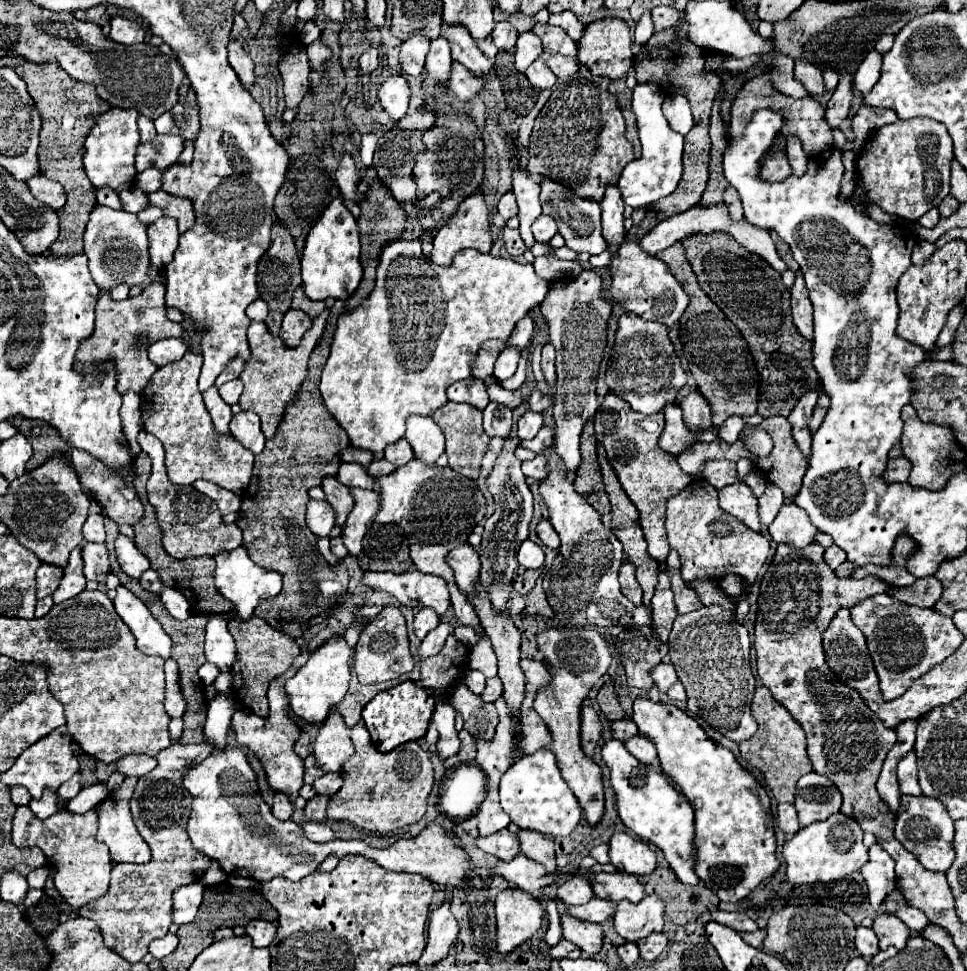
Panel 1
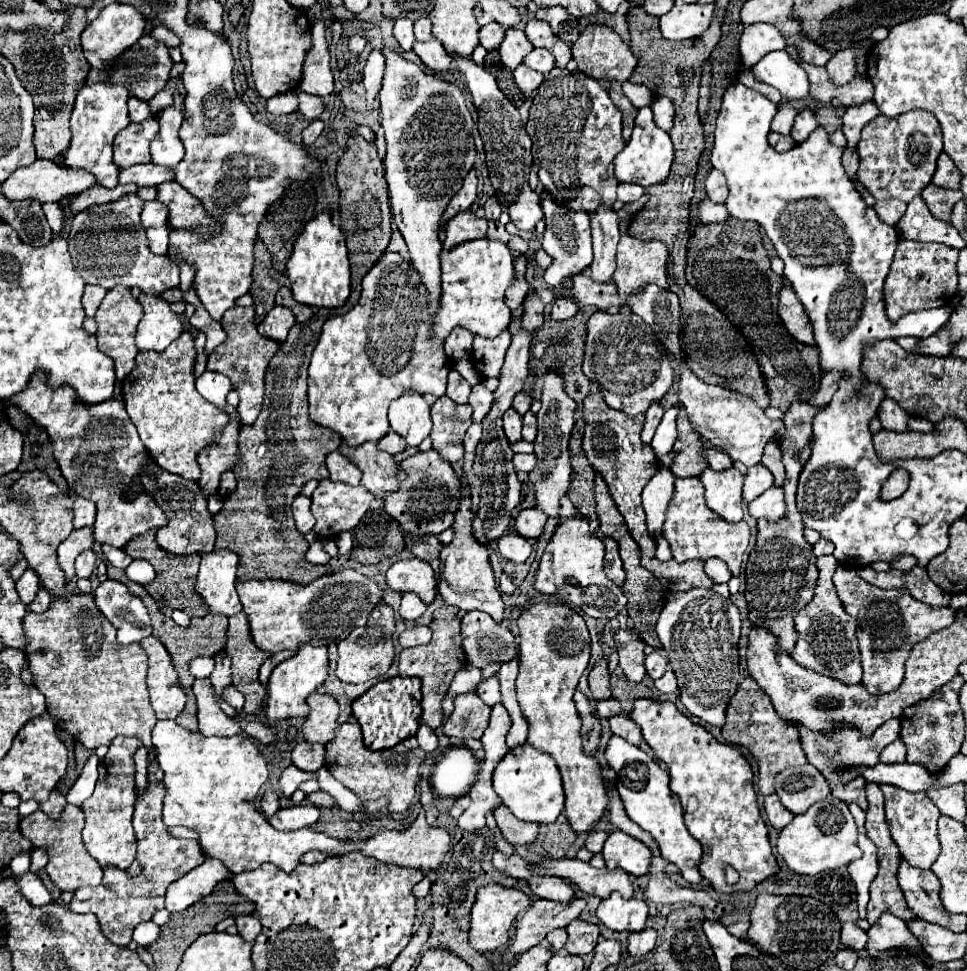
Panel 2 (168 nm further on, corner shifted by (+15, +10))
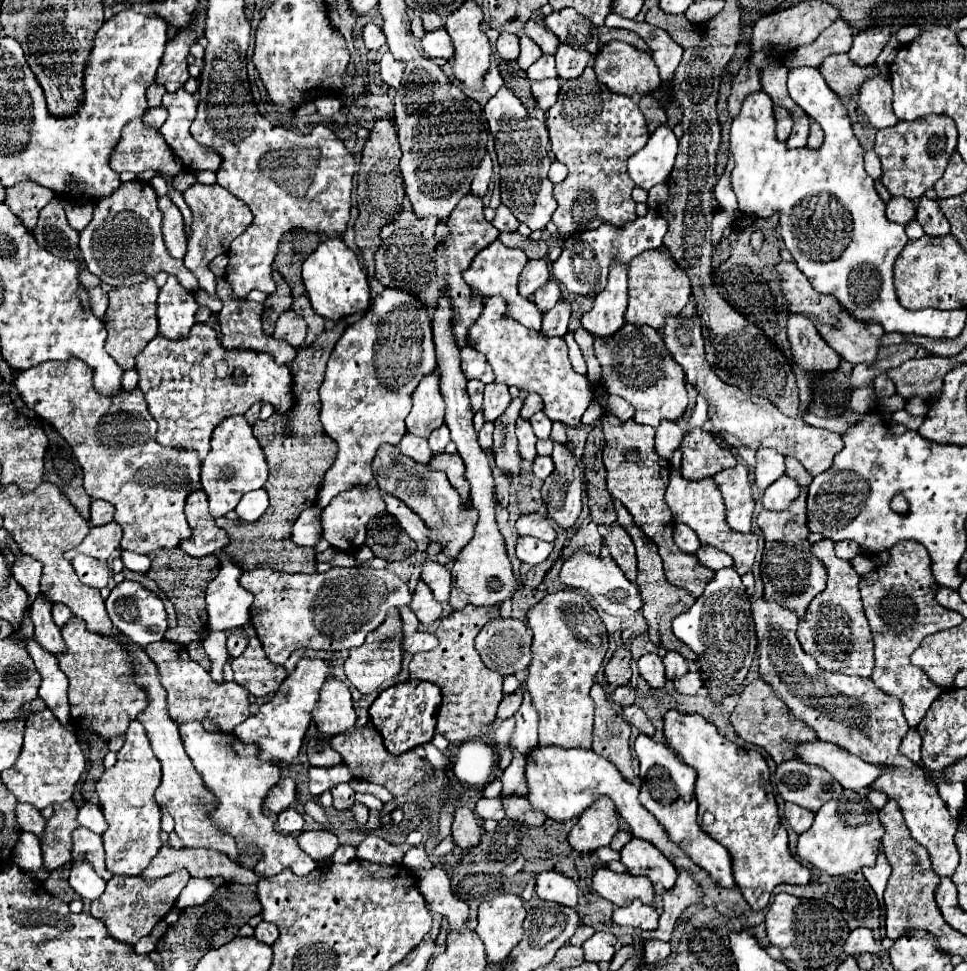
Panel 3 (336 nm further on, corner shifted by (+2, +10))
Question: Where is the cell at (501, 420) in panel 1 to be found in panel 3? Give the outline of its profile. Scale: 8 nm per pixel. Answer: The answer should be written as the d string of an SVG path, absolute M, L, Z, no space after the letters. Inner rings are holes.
M490 383L484 389L484 419L486 421L496 421L508 407L512 395L508 393L508 385L498 385L498 383Z

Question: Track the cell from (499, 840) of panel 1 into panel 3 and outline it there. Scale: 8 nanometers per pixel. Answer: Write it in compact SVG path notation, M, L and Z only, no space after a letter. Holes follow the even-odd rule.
M544 871L536 877L536 893L544 901L554 901L566 907L578 905L578 889L576 883L556 871Z

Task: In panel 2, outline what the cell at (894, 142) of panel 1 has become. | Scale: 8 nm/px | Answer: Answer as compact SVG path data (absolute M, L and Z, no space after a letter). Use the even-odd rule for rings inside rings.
M909 111L897 119L879 115L861 131L857 145L859 153L859 181L871 191L875 199L901 199L911 201L931 183L935 161L943 151L941 127L929 111Z

